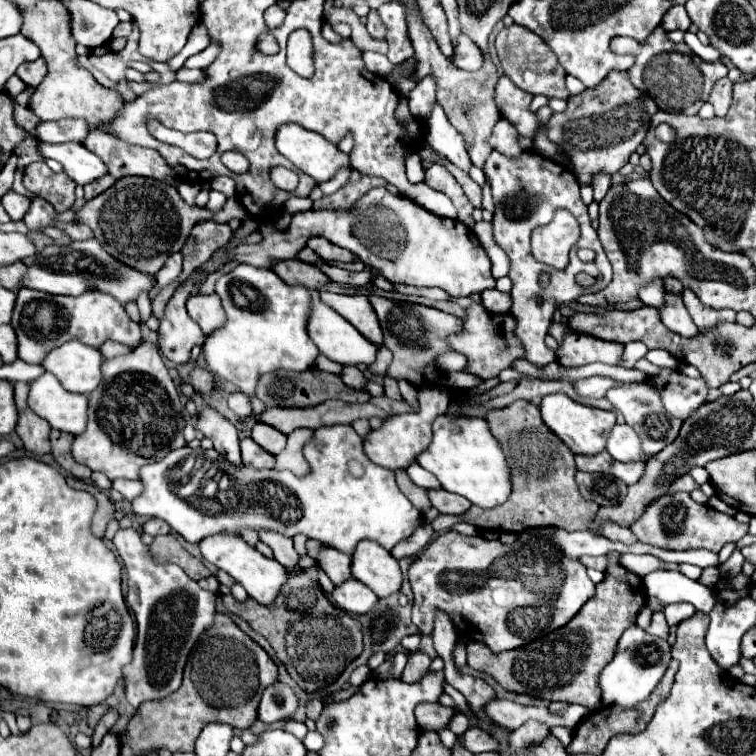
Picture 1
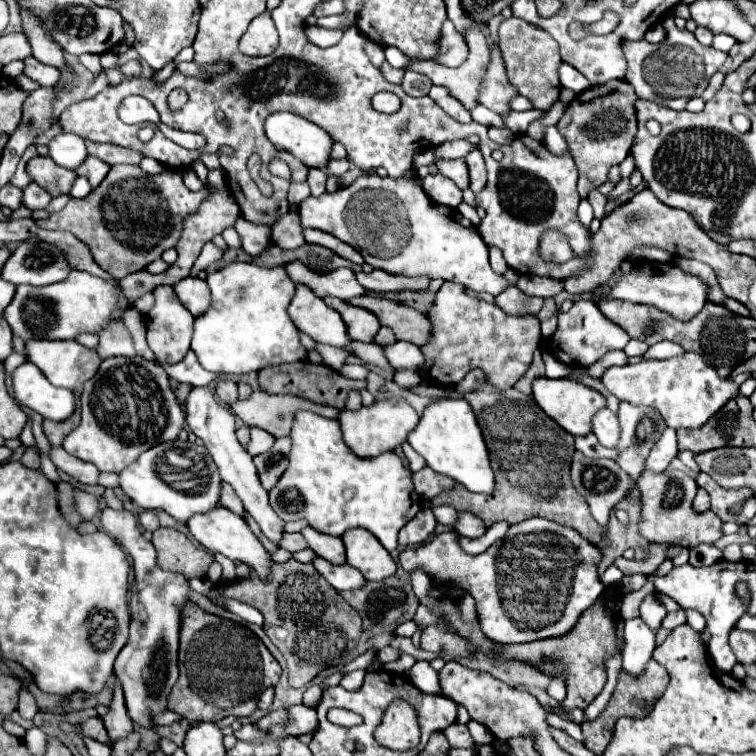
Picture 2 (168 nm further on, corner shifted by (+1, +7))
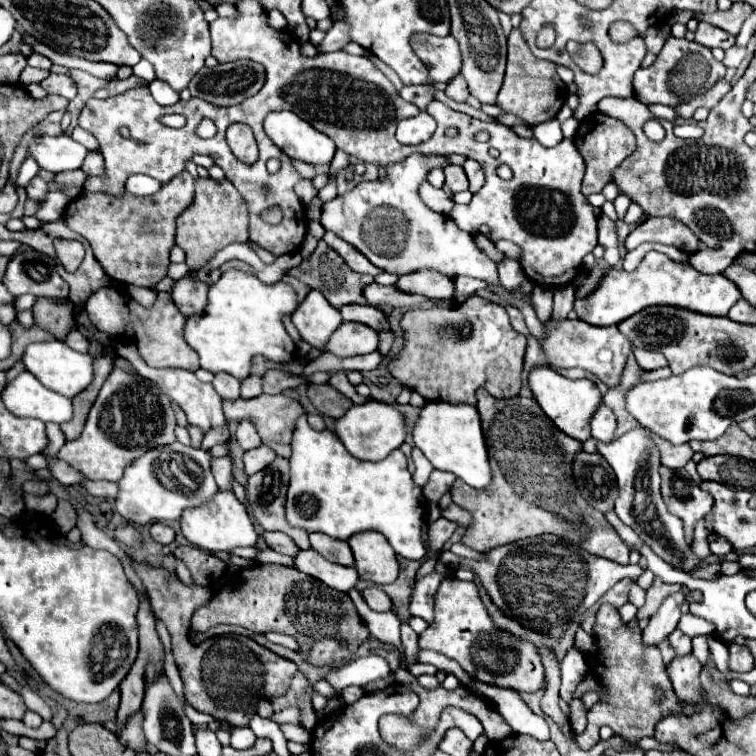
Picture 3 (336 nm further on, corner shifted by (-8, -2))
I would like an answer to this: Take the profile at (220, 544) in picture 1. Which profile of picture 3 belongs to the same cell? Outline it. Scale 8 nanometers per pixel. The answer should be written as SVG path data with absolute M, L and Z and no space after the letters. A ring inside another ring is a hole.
M221 491L203 503L201 507L193 507L181 515L181 531L189 543L207 551L231 551L235 547L255 547L257 533L253 523L245 511L245 505L233 495L233 491Z

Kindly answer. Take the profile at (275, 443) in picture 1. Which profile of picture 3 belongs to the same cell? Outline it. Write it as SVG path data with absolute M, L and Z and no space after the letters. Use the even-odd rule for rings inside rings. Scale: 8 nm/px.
M261 445L257 449L251 449L251 451L245 451L245 455L243 455L245 473L247 475L257 473L257 471L265 469L273 459L275 459L275 453L269 451L269 447L265 447L265 445Z

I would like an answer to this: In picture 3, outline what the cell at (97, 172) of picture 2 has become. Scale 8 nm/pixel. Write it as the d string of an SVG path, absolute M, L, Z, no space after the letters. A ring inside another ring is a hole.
M89 151L85 157L85 163L81 165L81 169L87 175L101 175L103 173L103 155L99 151Z

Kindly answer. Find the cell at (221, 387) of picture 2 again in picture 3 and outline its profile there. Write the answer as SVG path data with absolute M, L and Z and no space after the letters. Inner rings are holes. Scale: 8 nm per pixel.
M221 373L221 375L215 375L215 379L213 379L213 387L215 387L215 391L223 397L223 399L237 399L239 397L239 381L237 379L233 379L233 377L229 377L229 375L225 375L225 373Z

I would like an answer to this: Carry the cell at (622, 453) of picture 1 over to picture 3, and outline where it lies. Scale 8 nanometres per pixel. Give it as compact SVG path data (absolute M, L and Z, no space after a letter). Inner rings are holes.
M601 403L599 409L591 417L591 437L609 443L613 441L615 429L617 429L617 421L615 421L613 411L605 403Z

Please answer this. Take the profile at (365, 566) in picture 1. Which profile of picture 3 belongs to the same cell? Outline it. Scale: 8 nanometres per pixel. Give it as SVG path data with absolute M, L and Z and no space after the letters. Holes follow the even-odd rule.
M361 531L351 535L347 541L355 555L355 569L361 579L377 585L393 583L397 579L397 555L383 535L375 531Z

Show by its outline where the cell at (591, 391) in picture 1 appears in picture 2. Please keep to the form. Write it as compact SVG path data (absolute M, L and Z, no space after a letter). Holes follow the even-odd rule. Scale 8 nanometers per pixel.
M694 352L666 360L642 360L638 364L612 366L600 380L618 400L658 408L666 424L676 430L702 426L720 406L724 406L724 402L738 394L738 388L732 386L730 380L720 378L716 370Z

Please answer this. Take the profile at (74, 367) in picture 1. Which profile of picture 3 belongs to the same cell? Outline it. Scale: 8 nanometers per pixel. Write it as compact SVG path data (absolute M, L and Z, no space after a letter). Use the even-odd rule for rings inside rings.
M47 341L47 343L29 343L25 347L21 359L25 371L35 375L47 389L57 391L65 397L75 397L81 393L93 379L93 359L79 351L73 351L63 341Z

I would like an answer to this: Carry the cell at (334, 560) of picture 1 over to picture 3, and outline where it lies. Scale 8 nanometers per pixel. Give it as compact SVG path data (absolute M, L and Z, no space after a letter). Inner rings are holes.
M309 533L309 541L311 547L317 549L317 553L321 553L327 561L345 565L345 567L353 567L353 553L349 549L347 541L339 541L339 539L331 539L325 533Z

